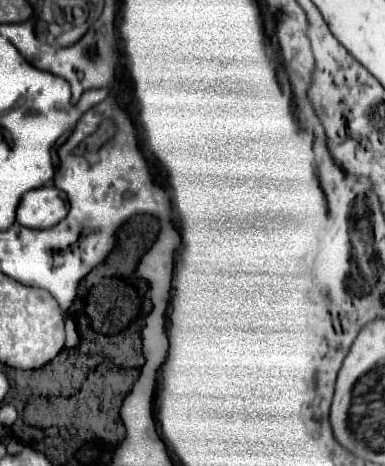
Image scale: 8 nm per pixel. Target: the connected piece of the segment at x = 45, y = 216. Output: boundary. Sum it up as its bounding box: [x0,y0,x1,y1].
[16,186,68,228]

